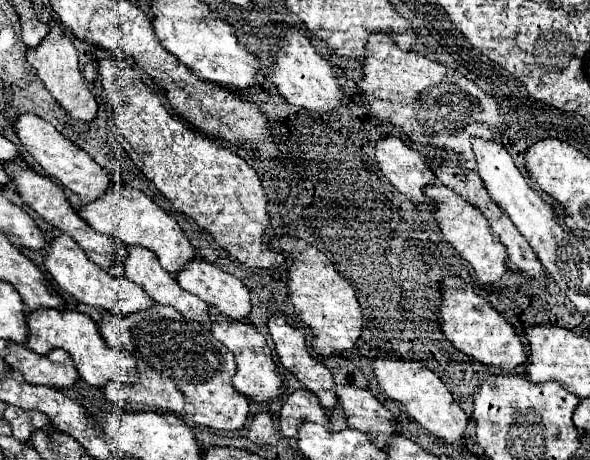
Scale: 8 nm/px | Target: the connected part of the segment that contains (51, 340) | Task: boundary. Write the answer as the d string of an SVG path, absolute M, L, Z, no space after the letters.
M35 310L27 316L27 324L29 324L29 340L27 340L27 348L31 348L33 352L41 354L41 356L47 356L51 352L51 348L63 348L71 354L73 362L75 362L75 368L79 370L79 376L91 384L91 386L105 386L107 382L115 380L115 382L123 382L123 384L135 384L139 382L139 374L137 374L137 366L135 366L135 360L129 352L123 350L123 352L117 352L113 350L105 340L103 336L99 334L99 328L97 324L81 314L81 312L75 312L75 310L65 310L65 312L59 312L59 310Z

